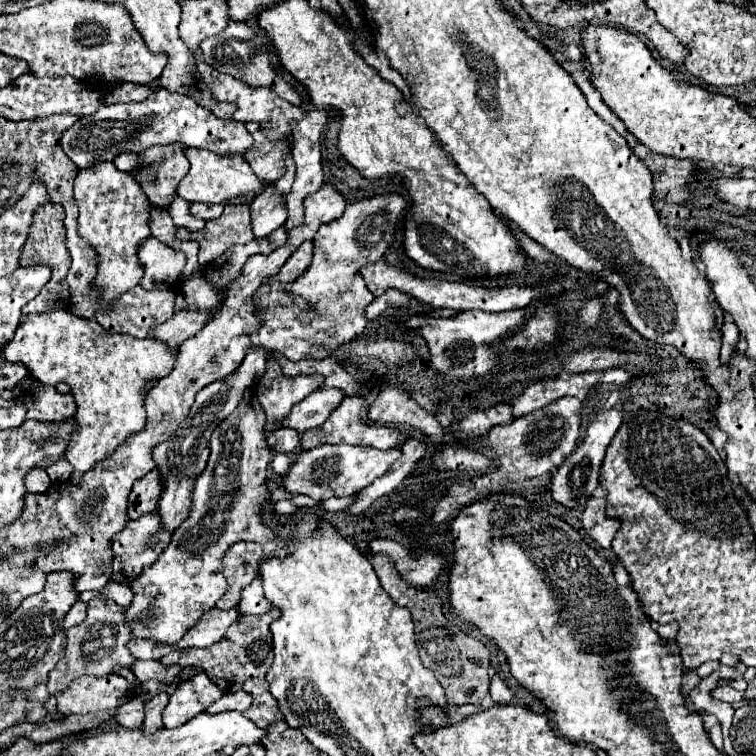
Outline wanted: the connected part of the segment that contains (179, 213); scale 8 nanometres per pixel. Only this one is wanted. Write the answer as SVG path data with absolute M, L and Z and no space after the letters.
M179 195L173 197L173 201L167 205L167 213L171 215L175 227L187 227L189 231L199 231L203 229L203 219L197 219L189 213L189 203L185 199L181 199Z

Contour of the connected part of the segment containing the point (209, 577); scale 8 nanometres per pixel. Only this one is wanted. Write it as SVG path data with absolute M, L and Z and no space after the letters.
M253 391L243 393L243 403L219 423L209 441L209 463L199 475L193 489L193 509L171 543L151 567L145 567L131 583L135 593L123 615L135 639L155 639L157 643L175 645L227 591L227 581L221 573L221 557L225 549L237 541L267 543L273 531L261 521L261 505L269 491L263 485L267 479L267 463L271 449L263 435L265 413Z

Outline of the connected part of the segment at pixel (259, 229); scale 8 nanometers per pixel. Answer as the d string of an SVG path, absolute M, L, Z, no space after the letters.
M289 155L287 173L277 181L275 187L271 187L269 191L263 191L251 203L251 223L253 223L255 237L265 237L285 223L287 209L283 205L281 193L283 189L291 189L293 177L295 177L295 163L293 163L293 157Z

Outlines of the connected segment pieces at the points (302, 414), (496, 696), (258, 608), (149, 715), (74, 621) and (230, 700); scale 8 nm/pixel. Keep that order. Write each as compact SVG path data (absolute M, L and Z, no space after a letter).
M317 389L309 397L305 397L301 403L297 403L289 417L283 421L283 427L291 427L299 433L319 427L335 407L343 401L343 391L331 391L331 389Z
M493 675L491 677L491 687L489 687L489 693L493 697L495 703L509 703L513 693L507 689L507 685L499 679L499 675Z
M257 577L251 585L247 585L243 589L241 601L239 601L239 611L243 611L243 615L253 615L253 613L265 613L265 611L269 611L269 607L271 607L271 603L265 599L261 579Z
M159 693L151 701L145 703L145 721L143 721L143 733L145 735L155 733L155 731L159 731L163 727L163 723L161 723L161 711L165 709L167 699L169 699L167 693Z
M77 599L77 603L75 603L75 605L69 609L69 613L65 615L65 629L83 623L85 617L87 617L87 603L83 603L81 599Z
M237 691L237 693L229 693L223 695L219 701L215 701L207 713L215 715L215 713L223 713L223 711L247 711L251 707L251 695L247 695L245 691Z

